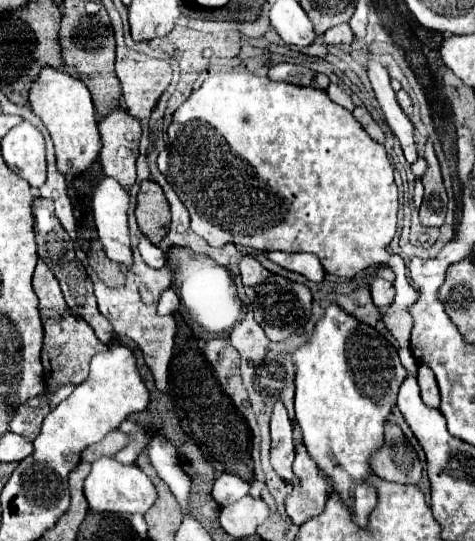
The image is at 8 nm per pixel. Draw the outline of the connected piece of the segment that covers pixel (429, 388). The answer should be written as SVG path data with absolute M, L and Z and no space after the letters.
M425 365L419 367L419 387L421 387L421 397L423 403L429 407L439 407L439 389L437 389L437 379L433 377L433 371Z

